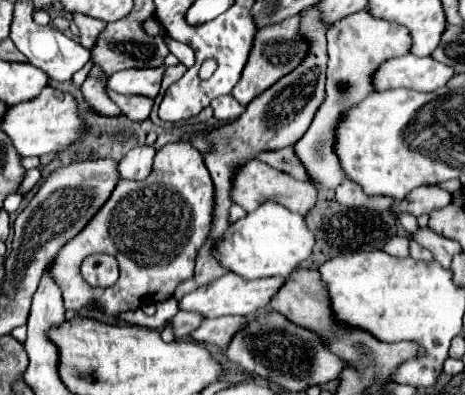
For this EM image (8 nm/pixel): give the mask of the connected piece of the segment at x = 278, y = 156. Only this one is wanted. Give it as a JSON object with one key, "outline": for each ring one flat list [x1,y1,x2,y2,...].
{"outline":[[285,148,285,150,275,150,269,154,259,154,257,160,261,162,269,162,273,168,277,170,285,170,287,174,293,174,293,178,303,178,305,182,311,182,301,166,301,162,297,162,297,156,293,154,293,148]]}

